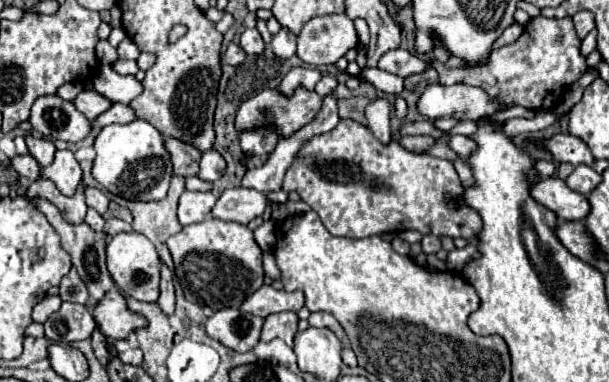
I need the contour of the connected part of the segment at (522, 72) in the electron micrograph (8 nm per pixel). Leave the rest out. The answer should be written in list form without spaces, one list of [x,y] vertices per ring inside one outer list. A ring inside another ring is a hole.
[[[535,17],[525,25],[523,35],[513,45],[495,49],[489,55],[489,61],[485,61],[483,65],[469,65],[469,67],[463,65],[457,69],[449,69],[441,61],[425,61],[423,57],[411,55],[405,49],[395,49],[385,53],[379,59],[377,67],[387,73],[395,73],[399,77],[435,69],[439,73],[439,85],[465,83],[465,85],[481,87],[499,105],[499,111],[513,105],[521,105],[541,113],[555,107],[563,99],[563,95],[569,91],[569,87],[587,69],[585,57],[581,57],[579,53],[579,45],[581,45],[581,39],[575,35],[575,27],[569,17],[565,19]]]

